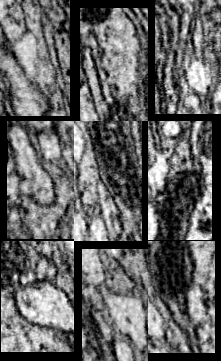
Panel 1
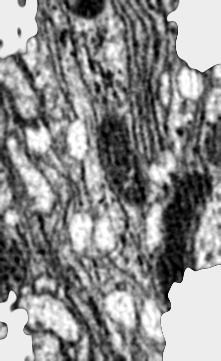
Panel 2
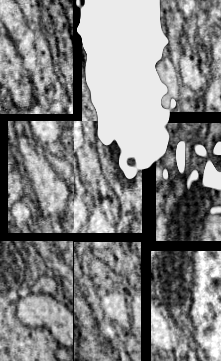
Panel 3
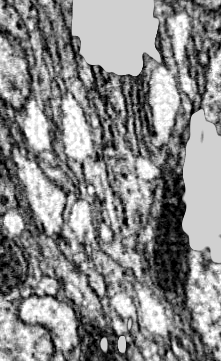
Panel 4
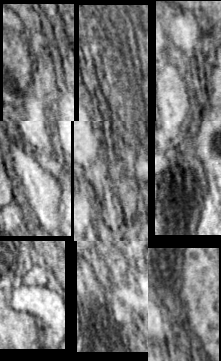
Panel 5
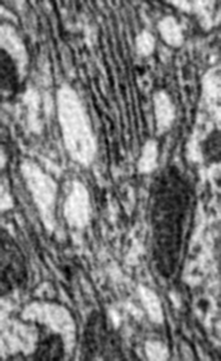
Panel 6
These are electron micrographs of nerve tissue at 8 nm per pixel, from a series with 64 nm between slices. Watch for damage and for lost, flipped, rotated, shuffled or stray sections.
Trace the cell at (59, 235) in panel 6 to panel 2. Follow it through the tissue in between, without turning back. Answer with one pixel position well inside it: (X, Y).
(39, 191)

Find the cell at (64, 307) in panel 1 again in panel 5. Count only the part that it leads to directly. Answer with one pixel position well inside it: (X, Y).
(46, 304)

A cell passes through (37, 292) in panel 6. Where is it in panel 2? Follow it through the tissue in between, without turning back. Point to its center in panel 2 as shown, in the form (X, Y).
(45, 283)

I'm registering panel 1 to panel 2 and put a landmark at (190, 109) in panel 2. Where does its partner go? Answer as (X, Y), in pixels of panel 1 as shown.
(197, 102)

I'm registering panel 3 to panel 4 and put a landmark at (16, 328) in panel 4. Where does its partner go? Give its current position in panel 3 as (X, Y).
(15, 328)

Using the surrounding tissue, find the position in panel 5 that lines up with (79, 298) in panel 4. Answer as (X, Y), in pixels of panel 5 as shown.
(81, 288)

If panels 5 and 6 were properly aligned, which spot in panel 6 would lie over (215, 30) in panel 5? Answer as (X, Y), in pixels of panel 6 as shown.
(207, 29)

